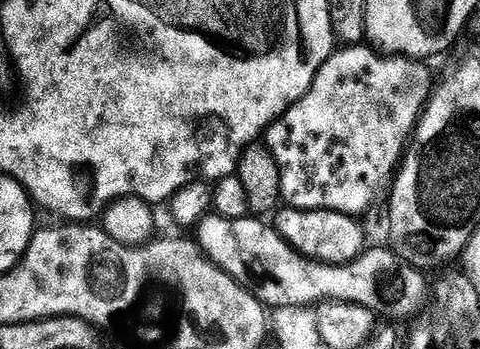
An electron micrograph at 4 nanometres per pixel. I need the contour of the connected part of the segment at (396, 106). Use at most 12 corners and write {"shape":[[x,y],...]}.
{"shape":[[347,45],[265,132],[282,202],[362,217],[431,98]]}

